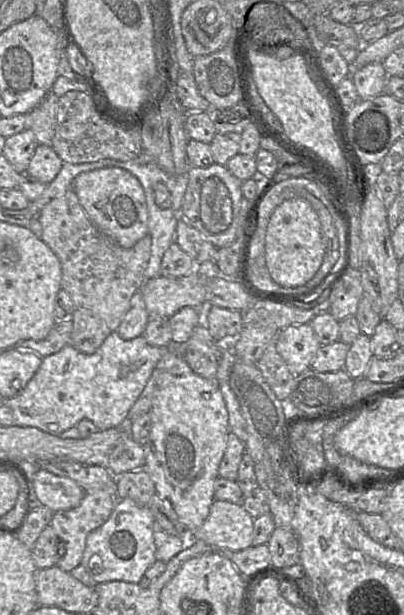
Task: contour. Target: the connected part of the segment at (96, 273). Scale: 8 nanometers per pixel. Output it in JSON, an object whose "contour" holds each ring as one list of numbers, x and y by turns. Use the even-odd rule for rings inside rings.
{"contour":[[73,189,50,201,39,213,38,220,42,227,41,240,61,263,61,288,70,295,76,308,94,312,106,322,111,332,117,331,132,296,146,281,145,271,152,246,150,235,131,248,121,247,93,224]]}

